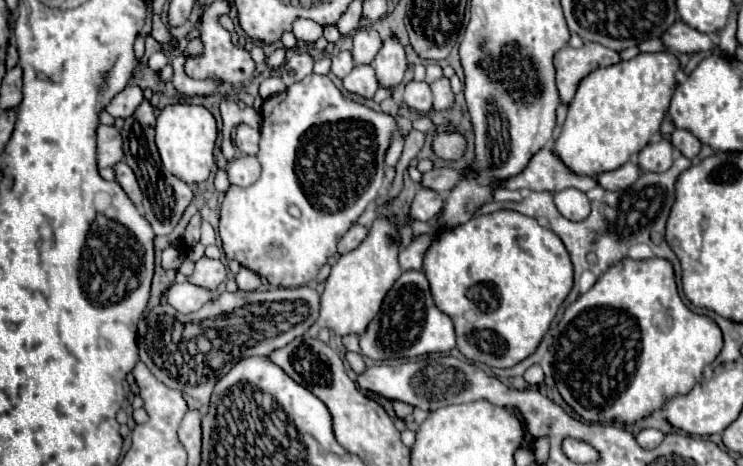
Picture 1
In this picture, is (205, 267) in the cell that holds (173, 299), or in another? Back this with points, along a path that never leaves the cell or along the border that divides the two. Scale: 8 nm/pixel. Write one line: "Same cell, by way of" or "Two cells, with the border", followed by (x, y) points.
Two cells, with the border (188, 281), (196, 284), (196, 286), (203, 286), (208, 288), (208, 290), (213, 291), (215, 295)

